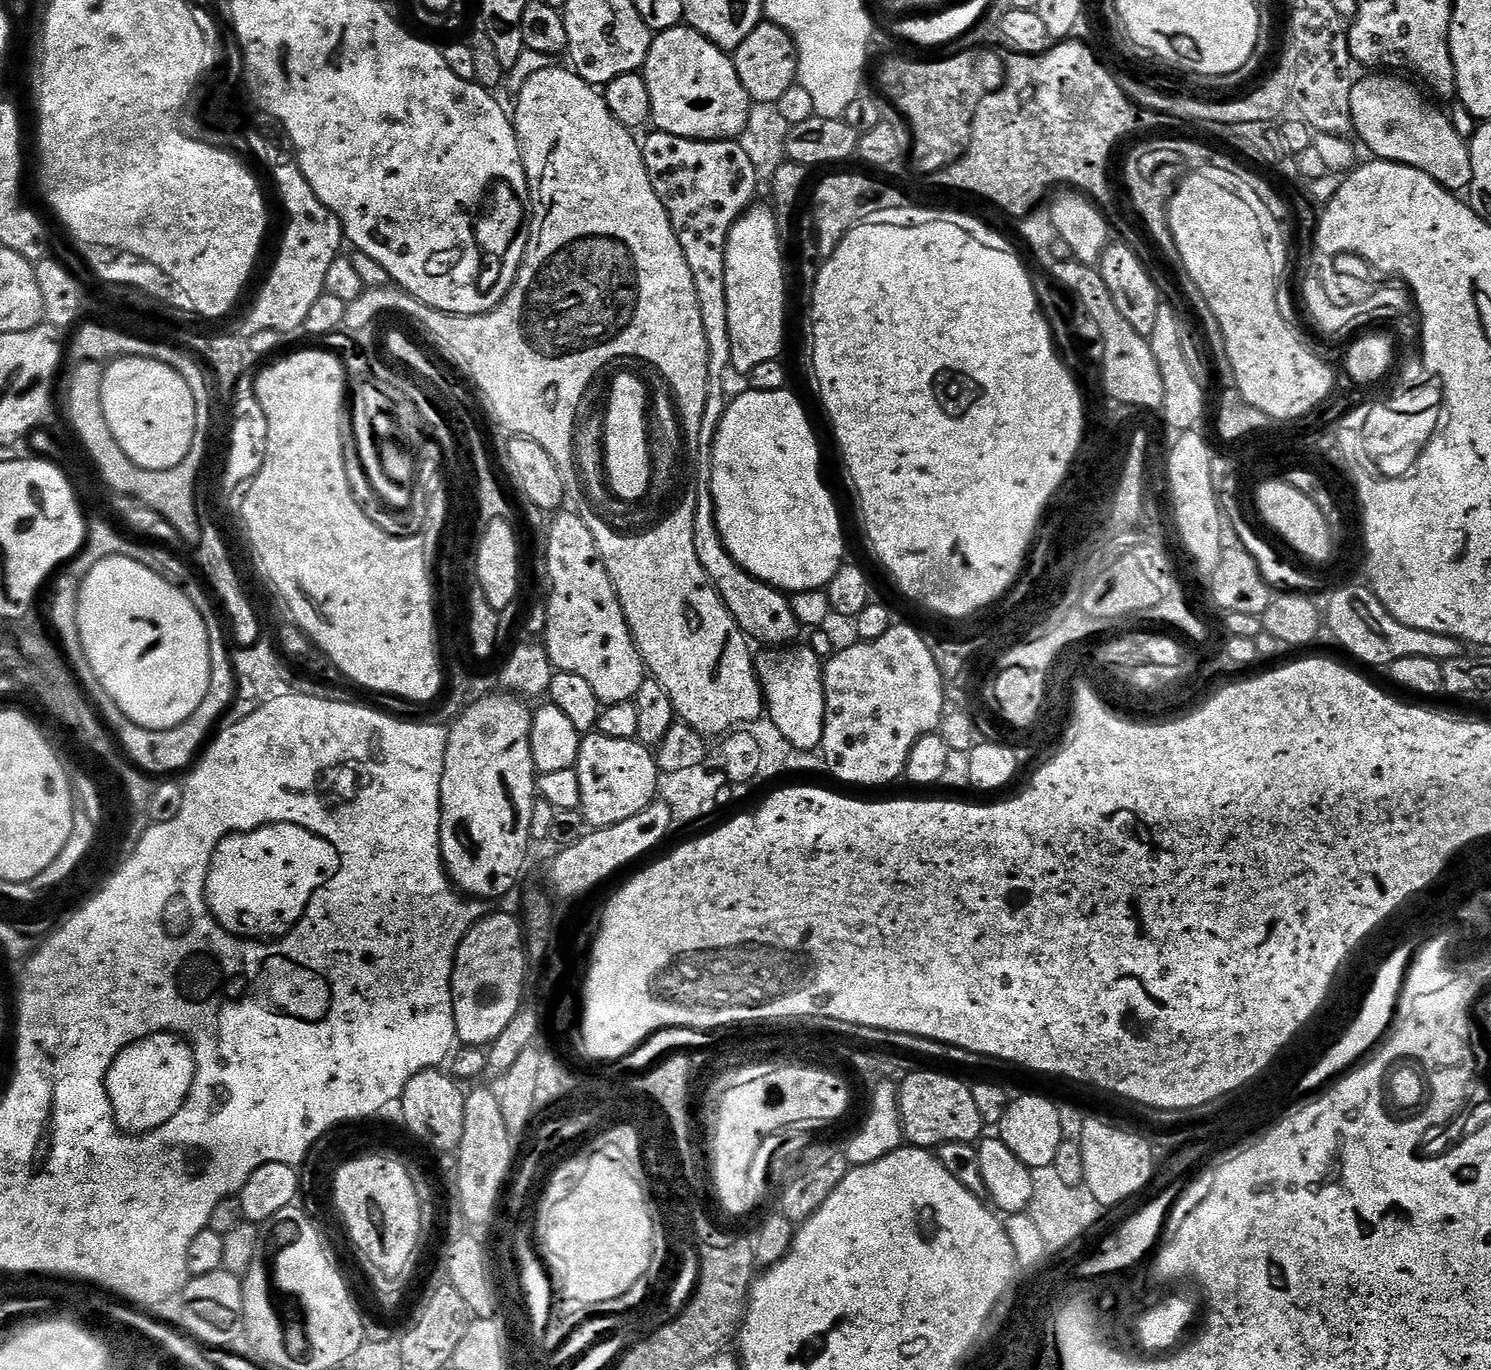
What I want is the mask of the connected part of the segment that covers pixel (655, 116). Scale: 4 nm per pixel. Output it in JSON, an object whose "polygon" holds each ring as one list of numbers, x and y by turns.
{"polygon":[[677,26,659,33,652,41,642,75,650,90,651,123,661,132,691,140,731,140,739,137,746,126,750,101,738,78,732,56,693,28]]}

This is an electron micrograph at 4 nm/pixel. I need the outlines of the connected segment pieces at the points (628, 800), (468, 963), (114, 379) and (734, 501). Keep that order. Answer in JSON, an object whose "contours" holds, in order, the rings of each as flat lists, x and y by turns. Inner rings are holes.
{"contours":[[[593,730,581,739,575,770,582,786,582,802,578,811,584,815,584,821,592,830,614,826,618,822,626,822,626,818,634,818,634,814,642,814,642,810,646,810,646,806,657,799,662,781,653,749,647,748,637,739,610,738,602,735,599,730]],[[506,912,485,915,458,946,452,972,452,1005,456,1038,461,1045,487,1047,488,1038,498,1038,506,1030,506,1022,514,1020,512,1014,518,1011,516,1004,522,980,522,954,516,930,520,923,517,917],[486,996,496,996,500,1000,480,1000]],[[121,356,105,367,102,378,102,414,106,414,110,434,114,434,126,458,146,470,170,470,170,466,178,466,178,462,190,454,192,444,198,438,194,394,190,394,186,378,182,378,182,374,170,366,145,356]],[[744,390,724,409,724,417,711,444,712,501,724,549,738,567,785,594,827,589,844,560,844,524,836,500,820,473,820,444,808,421,808,412,792,390]]]}

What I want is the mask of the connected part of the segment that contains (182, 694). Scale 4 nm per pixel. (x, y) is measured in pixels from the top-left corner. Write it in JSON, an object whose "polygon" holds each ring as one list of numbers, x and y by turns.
{"polygon":[[106,556,97,559,90,574,86,574,80,587,76,606,76,626,82,644,82,655,86,658,88,669,94,674,94,678,98,678,102,690,106,690,106,694,110,694,110,698,114,698,118,710,122,710,122,714,126,714,126,718,130,718,130,722,150,730,170,730,174,726,186,722,186,718,190,718,194,714,194,710,198,710,198,706,202,706,202,698,206,698,206,690,210,686,210,670,214,663,212,644,208,641,208,624,204,621,203,614,196,609,195,602,182,589,175,588,172,584,175,583,171,579,159,576,154,570,150,570,130,558]]}

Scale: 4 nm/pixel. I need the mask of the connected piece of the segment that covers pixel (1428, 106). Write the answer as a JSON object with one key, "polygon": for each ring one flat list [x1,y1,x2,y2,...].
{"polygon":[[1364,74,1350,90,1350,112,1355,135,1377,160,1405,164,1430,174,1447,192,1463,193,1472,185,1472,150,1469,141,1454,130,1452,121,1439,112,1411,79,1400,74]]}

